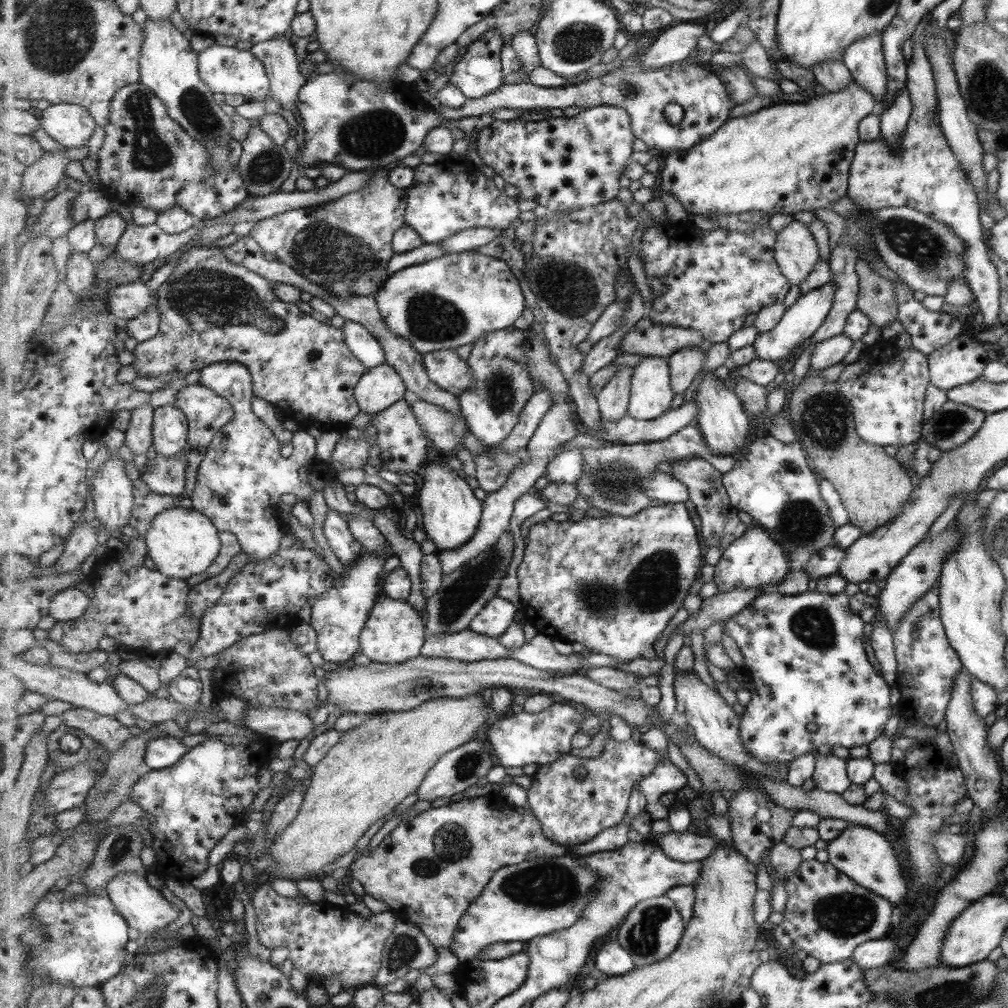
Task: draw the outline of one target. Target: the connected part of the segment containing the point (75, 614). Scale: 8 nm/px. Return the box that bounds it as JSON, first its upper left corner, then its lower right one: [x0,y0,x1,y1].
[50,587,92,622]

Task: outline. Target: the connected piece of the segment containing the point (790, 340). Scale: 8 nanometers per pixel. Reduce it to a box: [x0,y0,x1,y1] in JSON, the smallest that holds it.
[754,282,835,363]

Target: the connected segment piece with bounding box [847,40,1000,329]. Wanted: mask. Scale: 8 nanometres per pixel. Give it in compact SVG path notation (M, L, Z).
M921 40L911 44L911 50L909 80L905 80L905 87L912 109L905 128L900 132L898 149L890 147L881 135L875 140L857 143L850 164L847 197L860 210L907 206L942 222L964 244L961 251L964 264L962 276L987 329L998 322L1000 284L982 239L977 217L978 198L972 182L965 176L963 168L959 168L957 158L934 119L934 80Z

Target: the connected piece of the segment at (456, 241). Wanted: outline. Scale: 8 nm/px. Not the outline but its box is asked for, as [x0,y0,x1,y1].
[439,227,505,254]

